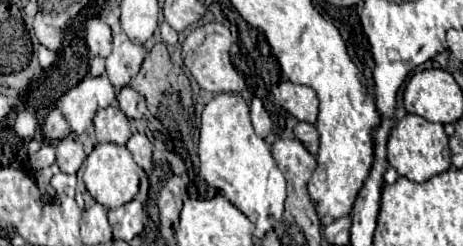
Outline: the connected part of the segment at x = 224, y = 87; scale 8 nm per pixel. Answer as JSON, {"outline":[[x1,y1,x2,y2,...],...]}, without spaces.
{"outline":[[215,21,201,27,193,27,187,33,181,47,181,55,183,55,185,67,189,67,189,73,195,77,201,89,211,91,211,93,241,93,247,88,243,76,231,62,229,50,232,40,229,29]]}

